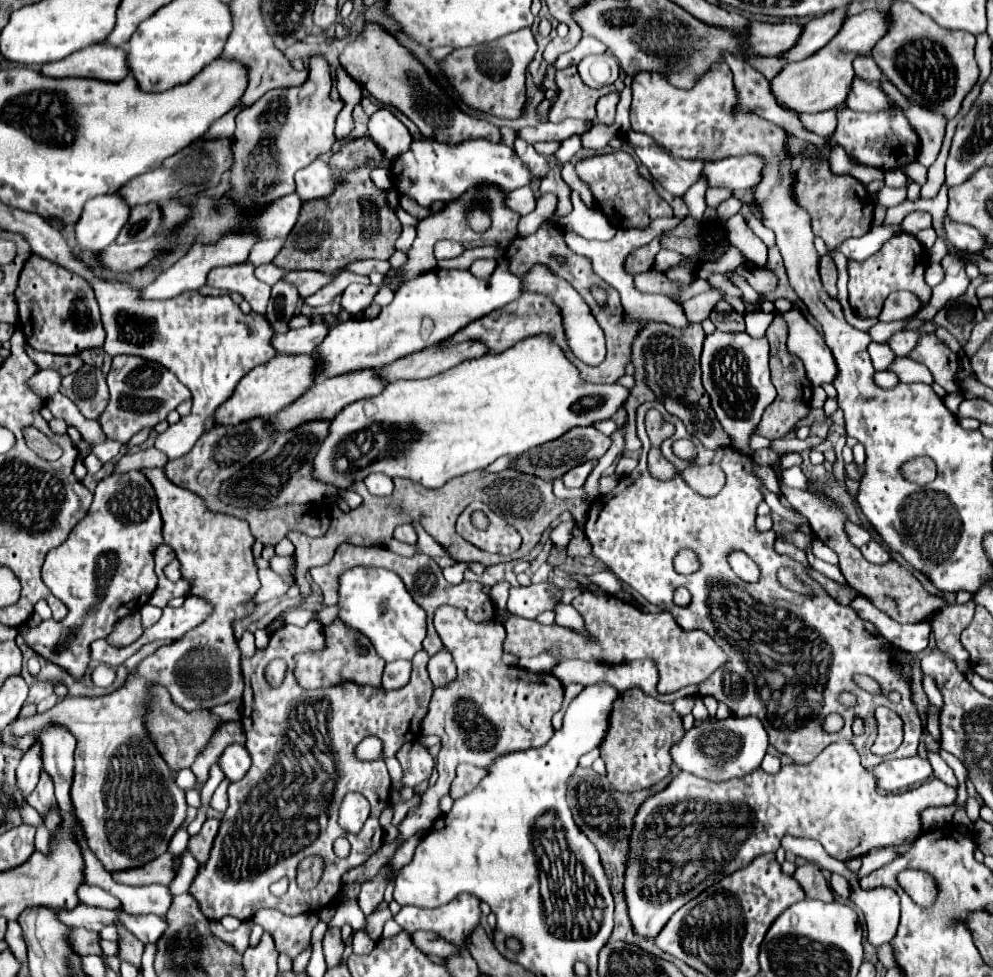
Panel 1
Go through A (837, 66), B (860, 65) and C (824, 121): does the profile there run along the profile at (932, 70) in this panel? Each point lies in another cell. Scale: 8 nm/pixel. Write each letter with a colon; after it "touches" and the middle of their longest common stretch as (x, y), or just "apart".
A: touches (883, 34)
B: touches (877, 65)
C: apart

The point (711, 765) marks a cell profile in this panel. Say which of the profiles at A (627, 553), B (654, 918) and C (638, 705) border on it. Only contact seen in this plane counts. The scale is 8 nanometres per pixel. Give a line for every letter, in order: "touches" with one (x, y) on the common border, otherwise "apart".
A: touches (759, 721)
B: touches (718, 781)
C: touches (672, 745)

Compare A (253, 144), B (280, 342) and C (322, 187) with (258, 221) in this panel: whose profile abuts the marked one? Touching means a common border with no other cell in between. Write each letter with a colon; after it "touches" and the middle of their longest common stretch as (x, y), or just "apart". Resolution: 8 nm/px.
A: touches (270, 202)
B: apart
C: touches (299, 196)

